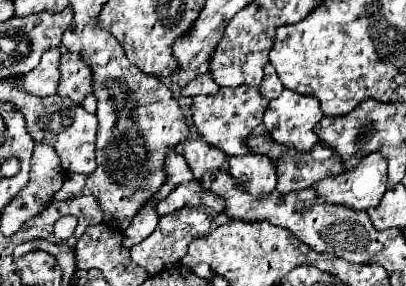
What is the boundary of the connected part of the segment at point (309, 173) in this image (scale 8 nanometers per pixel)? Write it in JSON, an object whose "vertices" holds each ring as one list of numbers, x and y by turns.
{"vertices":[[261,123,247,139,247,145,253,149,253,153,261,153,261,155,267,155,271,159,277,159,277,191,287,195,287,193,293,193,293,191,301,191,301,189,307,189,311,187,313,183,317,183,319,179,325,179,325,177,335,177,339,173,343,173,345,169,341,167,341,159,325,145,325,143,319,143,317,147,313,147,309,153,299,153,291,147,285,147,281,143,275,143,271,137,269,137,269,131,265,129,265,125]]}

